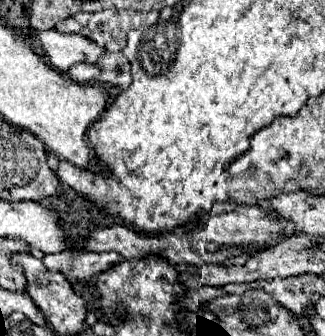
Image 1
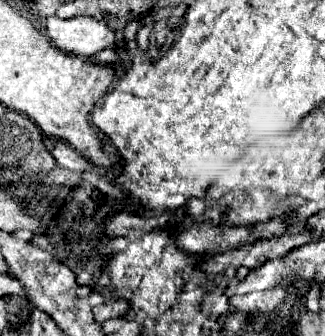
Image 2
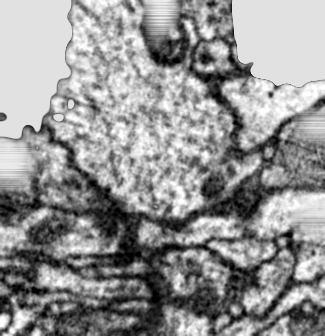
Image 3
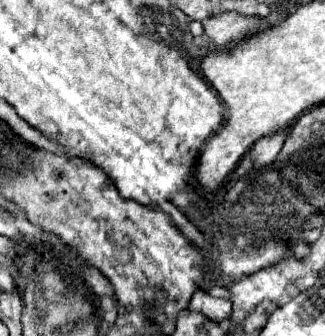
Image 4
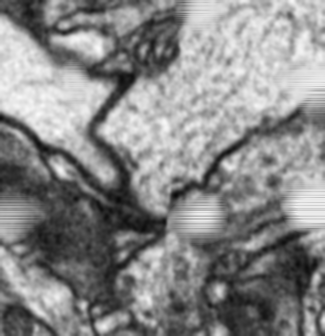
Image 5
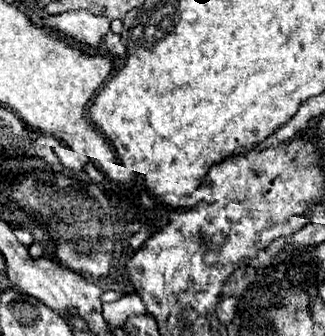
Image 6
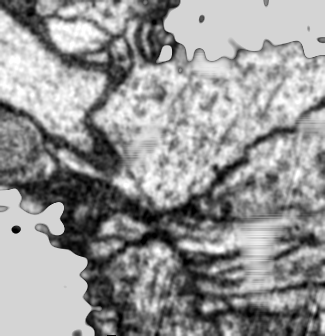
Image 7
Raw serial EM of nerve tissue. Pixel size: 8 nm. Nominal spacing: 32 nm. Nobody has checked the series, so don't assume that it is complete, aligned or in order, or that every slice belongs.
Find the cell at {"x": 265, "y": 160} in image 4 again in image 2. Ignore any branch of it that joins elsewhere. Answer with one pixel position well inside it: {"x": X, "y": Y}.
{"x": 65, "y": 156}

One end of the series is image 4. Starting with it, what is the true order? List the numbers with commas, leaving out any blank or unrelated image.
4, 6, 5, 2, 7, 1, 3

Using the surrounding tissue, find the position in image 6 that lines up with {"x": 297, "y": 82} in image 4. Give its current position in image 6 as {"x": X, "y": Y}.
{"x": 17, "y": 79}

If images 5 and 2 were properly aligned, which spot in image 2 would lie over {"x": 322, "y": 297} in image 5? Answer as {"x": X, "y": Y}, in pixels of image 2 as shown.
{"x": 321, "y": 311}

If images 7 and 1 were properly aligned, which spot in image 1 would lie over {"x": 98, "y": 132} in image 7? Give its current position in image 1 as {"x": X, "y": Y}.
{"x": 97, "y": 145}

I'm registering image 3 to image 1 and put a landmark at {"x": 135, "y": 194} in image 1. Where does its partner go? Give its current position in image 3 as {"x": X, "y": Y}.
{"x": 188, "y": 181}

